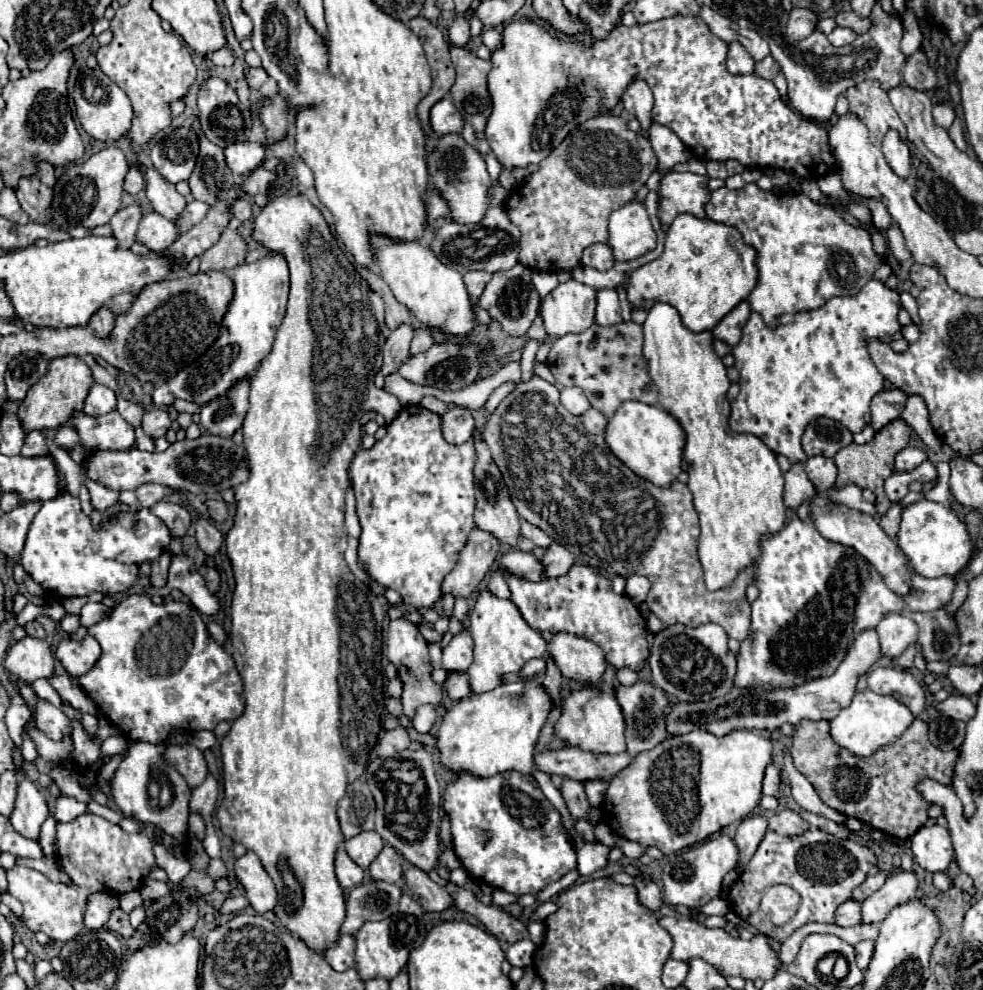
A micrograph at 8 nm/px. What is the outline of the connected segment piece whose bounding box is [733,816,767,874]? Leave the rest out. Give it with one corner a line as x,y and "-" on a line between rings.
749,816
739,824
739,828
735,832
735,838
733,838
733,842
739,850
739,860
737,860
737,866
735,866
735,870
739,874
749,864
749,860
755,854
759,842
763,840
765,832
767,832
767,818
765,816

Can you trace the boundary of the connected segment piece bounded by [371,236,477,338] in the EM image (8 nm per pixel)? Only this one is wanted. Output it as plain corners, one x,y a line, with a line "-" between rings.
373,236
371,244
373,244
377,266
381,270
381,278
389,284
395,298
401,304
405,304
419,322
439,332
453,334
457,338
465,338
473,334
477,326
477,318
473,312
473,302
463,284
463,276
457,270
445,266
429,250
429,246
423,246
421,242
407,244
385,236

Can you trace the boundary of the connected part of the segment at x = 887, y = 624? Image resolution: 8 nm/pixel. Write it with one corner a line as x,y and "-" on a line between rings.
887,614
875,630
887,658
899,658
909,644
917,642
917,624
903,614

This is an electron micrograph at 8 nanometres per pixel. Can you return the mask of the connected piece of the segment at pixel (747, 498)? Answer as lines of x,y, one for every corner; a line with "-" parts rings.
657,302
643,324
645,346
643,354
649,360
649,376
659,388
659,404
681,424
685,432
683,458
689,464
689,490
693,492
695,510
701,520
699,536
699,560
703,566
705,586
709,592
731,586
741,570
749,568
761,554
761,538
765,534
777,534
785,526
785,504
783,504
783,472
777,464
775,454
751,434
737,434
729,430
729,378
721,358
713,352
711,332
691,332
683,326
679,312

